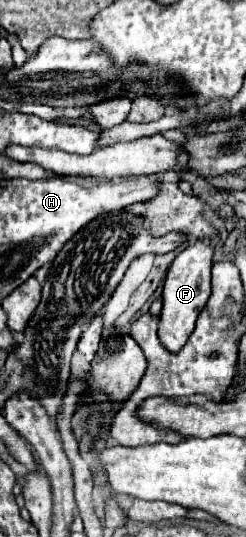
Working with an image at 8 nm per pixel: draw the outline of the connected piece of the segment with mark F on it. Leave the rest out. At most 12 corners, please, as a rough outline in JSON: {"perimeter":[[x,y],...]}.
{"perimeter":[[210,242],[168,268],[158,336],[178,352],[210,298]]}

